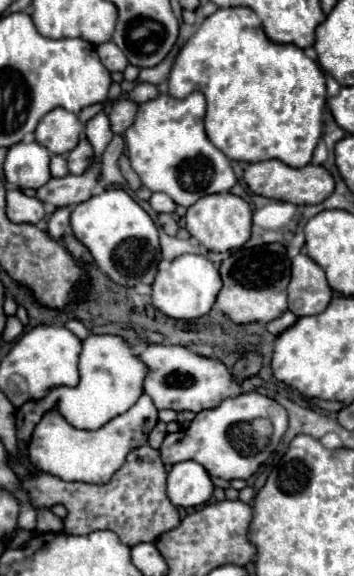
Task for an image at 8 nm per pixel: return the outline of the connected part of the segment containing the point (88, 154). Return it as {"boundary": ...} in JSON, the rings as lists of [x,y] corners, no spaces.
{"boundary":[[[82,138],[78,142],[78,146],[68,154],[68,168],[72,174],[82,174],[86,172],[86,168],[90,168],[90,164],[94,162],[94,150],[90,146],[90,142],[86,138]]]}

